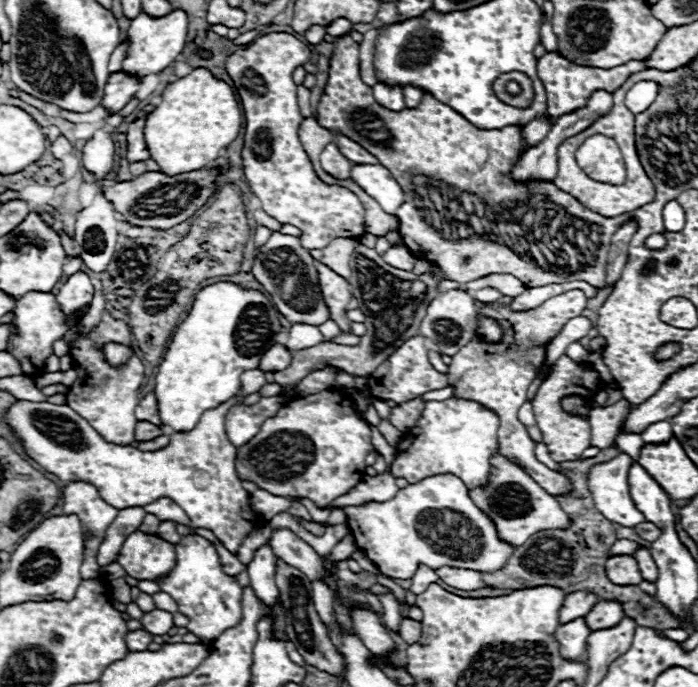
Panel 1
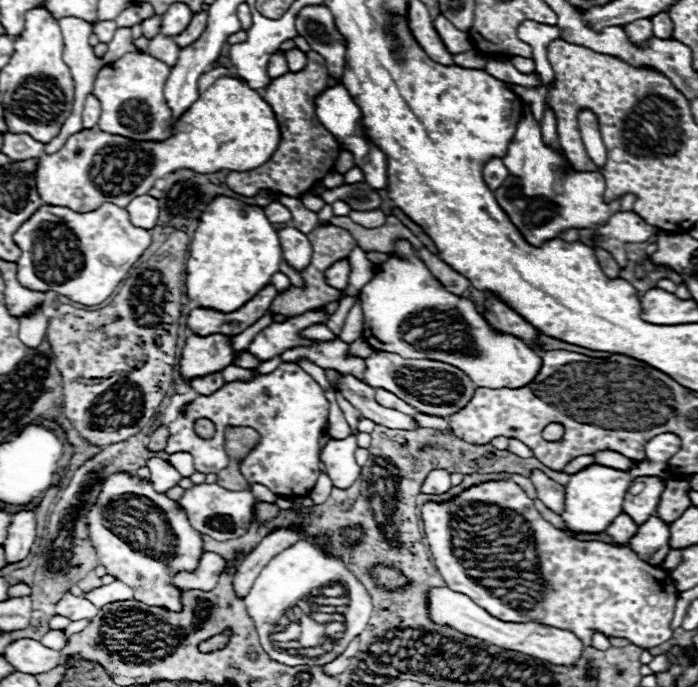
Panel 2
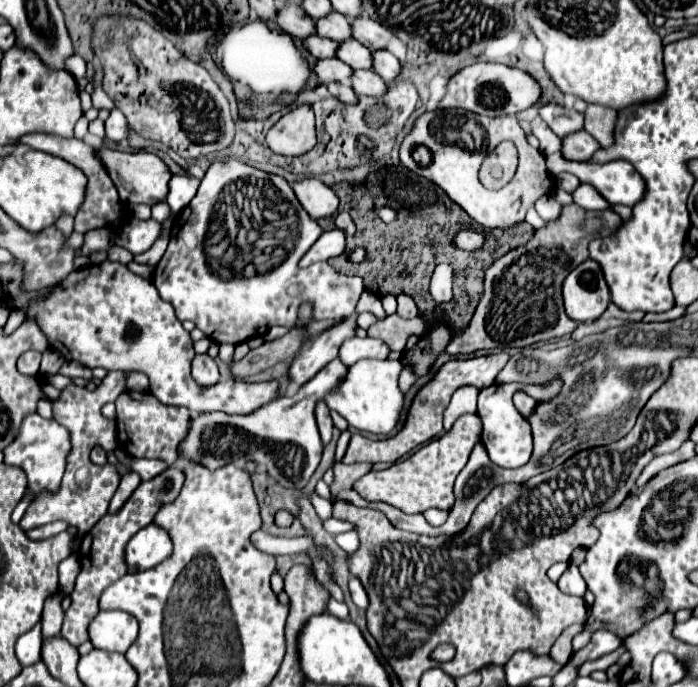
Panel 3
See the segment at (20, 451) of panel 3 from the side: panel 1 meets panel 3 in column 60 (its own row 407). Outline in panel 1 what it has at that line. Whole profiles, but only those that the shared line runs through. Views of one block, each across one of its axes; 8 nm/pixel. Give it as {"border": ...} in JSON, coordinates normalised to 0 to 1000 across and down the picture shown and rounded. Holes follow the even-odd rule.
{"border":[[[642,579],[633,585],[613,585],[593,623],[585,623],[573,640],[562,690],[582,696],[587,705],[602,702],[622,690],[650,690],[670,710],[693,705],[702,687],[702,664],[713,658],[711,643],[713,606],[702,597],[691,597],[682,585]]]}

